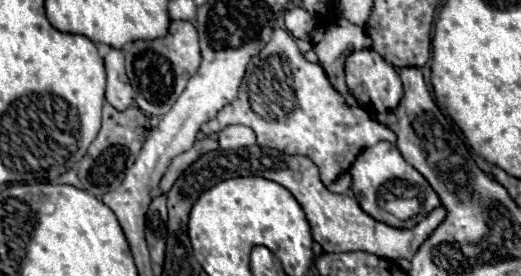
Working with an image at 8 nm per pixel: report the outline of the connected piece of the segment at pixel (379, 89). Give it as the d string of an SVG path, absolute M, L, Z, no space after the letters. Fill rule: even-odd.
M373 48L357 50L351 52L345 60L345 76L347 76L347 86L357 104L365 110L373 112L387 112L397 108L399 100L403 98L403 82L395 70L393 64L385 62Z

